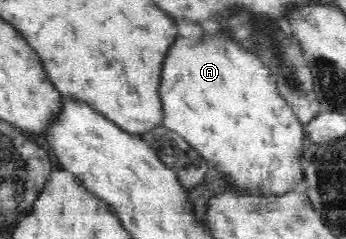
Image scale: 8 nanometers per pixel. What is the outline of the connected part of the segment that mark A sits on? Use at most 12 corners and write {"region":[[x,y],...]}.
{"region":[[177,36],[162,125],[233,186],[299,190],[305,134],[253,52]]}

